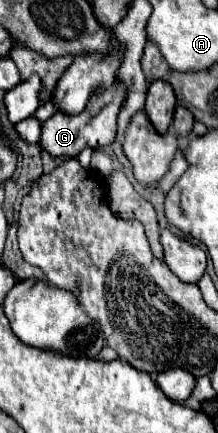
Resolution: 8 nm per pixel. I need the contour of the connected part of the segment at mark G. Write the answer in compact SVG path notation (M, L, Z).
M114 84L108 90L102 90L94 100L90 100L88 108L78 116L66 116L62 112L56 112L52 118L48 118L42 124L42 136L40 136L40 148L42 152L48 152L52 158L76 158L84 148L104 148L116 138L116 118L118 110L122 106L124 90Z

